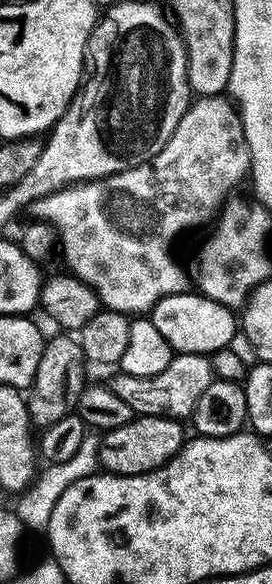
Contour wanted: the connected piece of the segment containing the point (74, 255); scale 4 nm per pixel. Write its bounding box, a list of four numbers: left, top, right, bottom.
[34,96,252,316]

